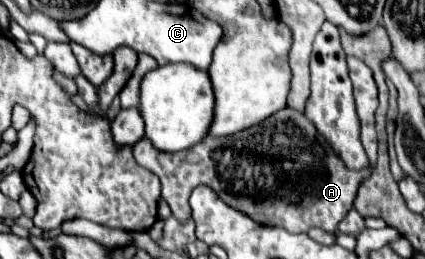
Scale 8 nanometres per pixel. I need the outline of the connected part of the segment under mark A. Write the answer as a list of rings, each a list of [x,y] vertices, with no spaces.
[[[347,56],[349,78],[353,82],[355,110],[361,122],[361,142],[371,162],[367,170],[347,170],[339,156],[333,154],[325,138],[317,136],[315,128],[305,116],[285,114],[285,110],[269,116],[261,124],[245,128],[243,132],[215,138],[207,136],[201,144],[183,152],[161,152],[147,138],[141,138],[133,146],[135,160],[151,170],[161,180],[161,196],[171,206],[173,216],[179,222],[189,220],[189,194],[195,186],[205,184],[227,202],[227,206],[251,216],[259,224],[283,226],[287,232],[307,232],[319,226],[327,232],[335,232],[345,214],[353,208],[357,188],[367,180],[377,162],[377,132],[375,132],[375,110],[377,110],[377,86],[371,68],[361,60]]]

